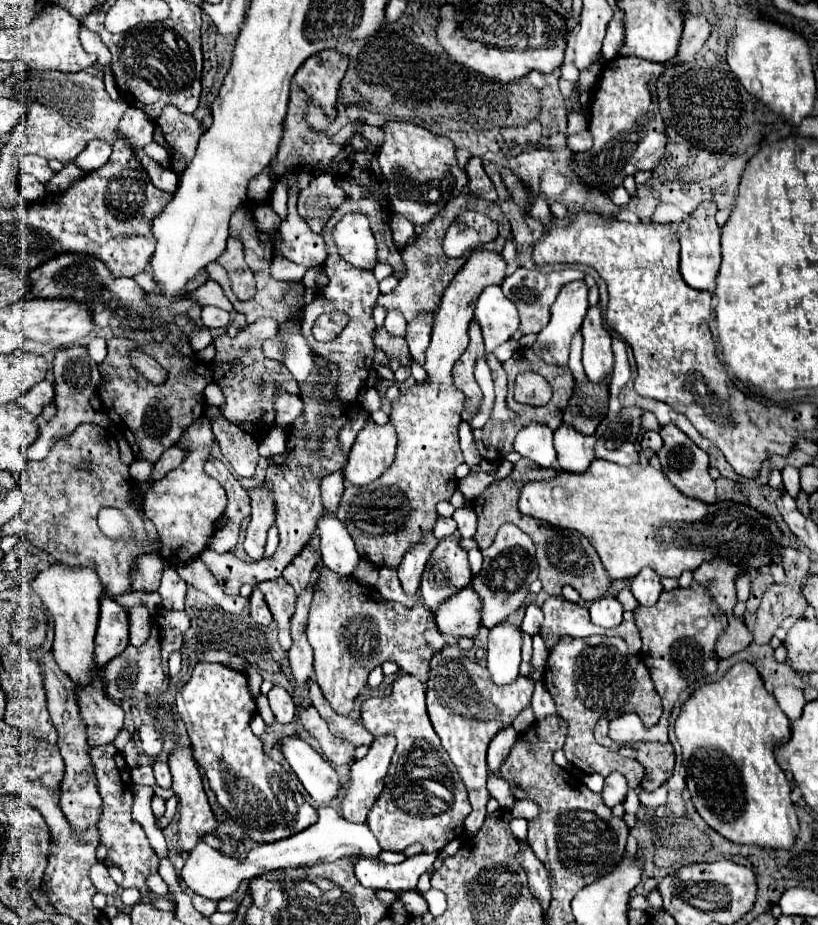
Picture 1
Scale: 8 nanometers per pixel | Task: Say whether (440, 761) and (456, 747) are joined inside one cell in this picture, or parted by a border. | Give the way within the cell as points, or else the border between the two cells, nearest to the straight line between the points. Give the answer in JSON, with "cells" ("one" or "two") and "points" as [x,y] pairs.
{"cells":"two","points":[[430,718],[435,733],[440,737],[442,748],[450,755],[452,762],[460,773],[462,782],[464,782],[468,790]]}

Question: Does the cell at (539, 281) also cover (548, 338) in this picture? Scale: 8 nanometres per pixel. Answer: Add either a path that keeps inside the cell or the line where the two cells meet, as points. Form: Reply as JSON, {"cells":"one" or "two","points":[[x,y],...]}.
{"cells":"two","points":[[537,333],[548,325],[551,318],[552,304],[556,301],[562,286],[573,281],[584,280]]}

